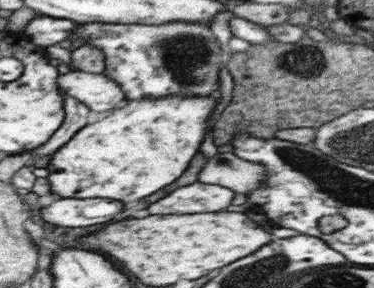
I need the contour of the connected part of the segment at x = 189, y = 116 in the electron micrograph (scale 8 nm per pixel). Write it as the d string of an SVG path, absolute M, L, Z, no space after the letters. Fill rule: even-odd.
M165 97L129 101L103 121L83 127L63 145L47 165L51 191L63 199L117 199L139 201L173 183L189 167L217 105L215 97Z

